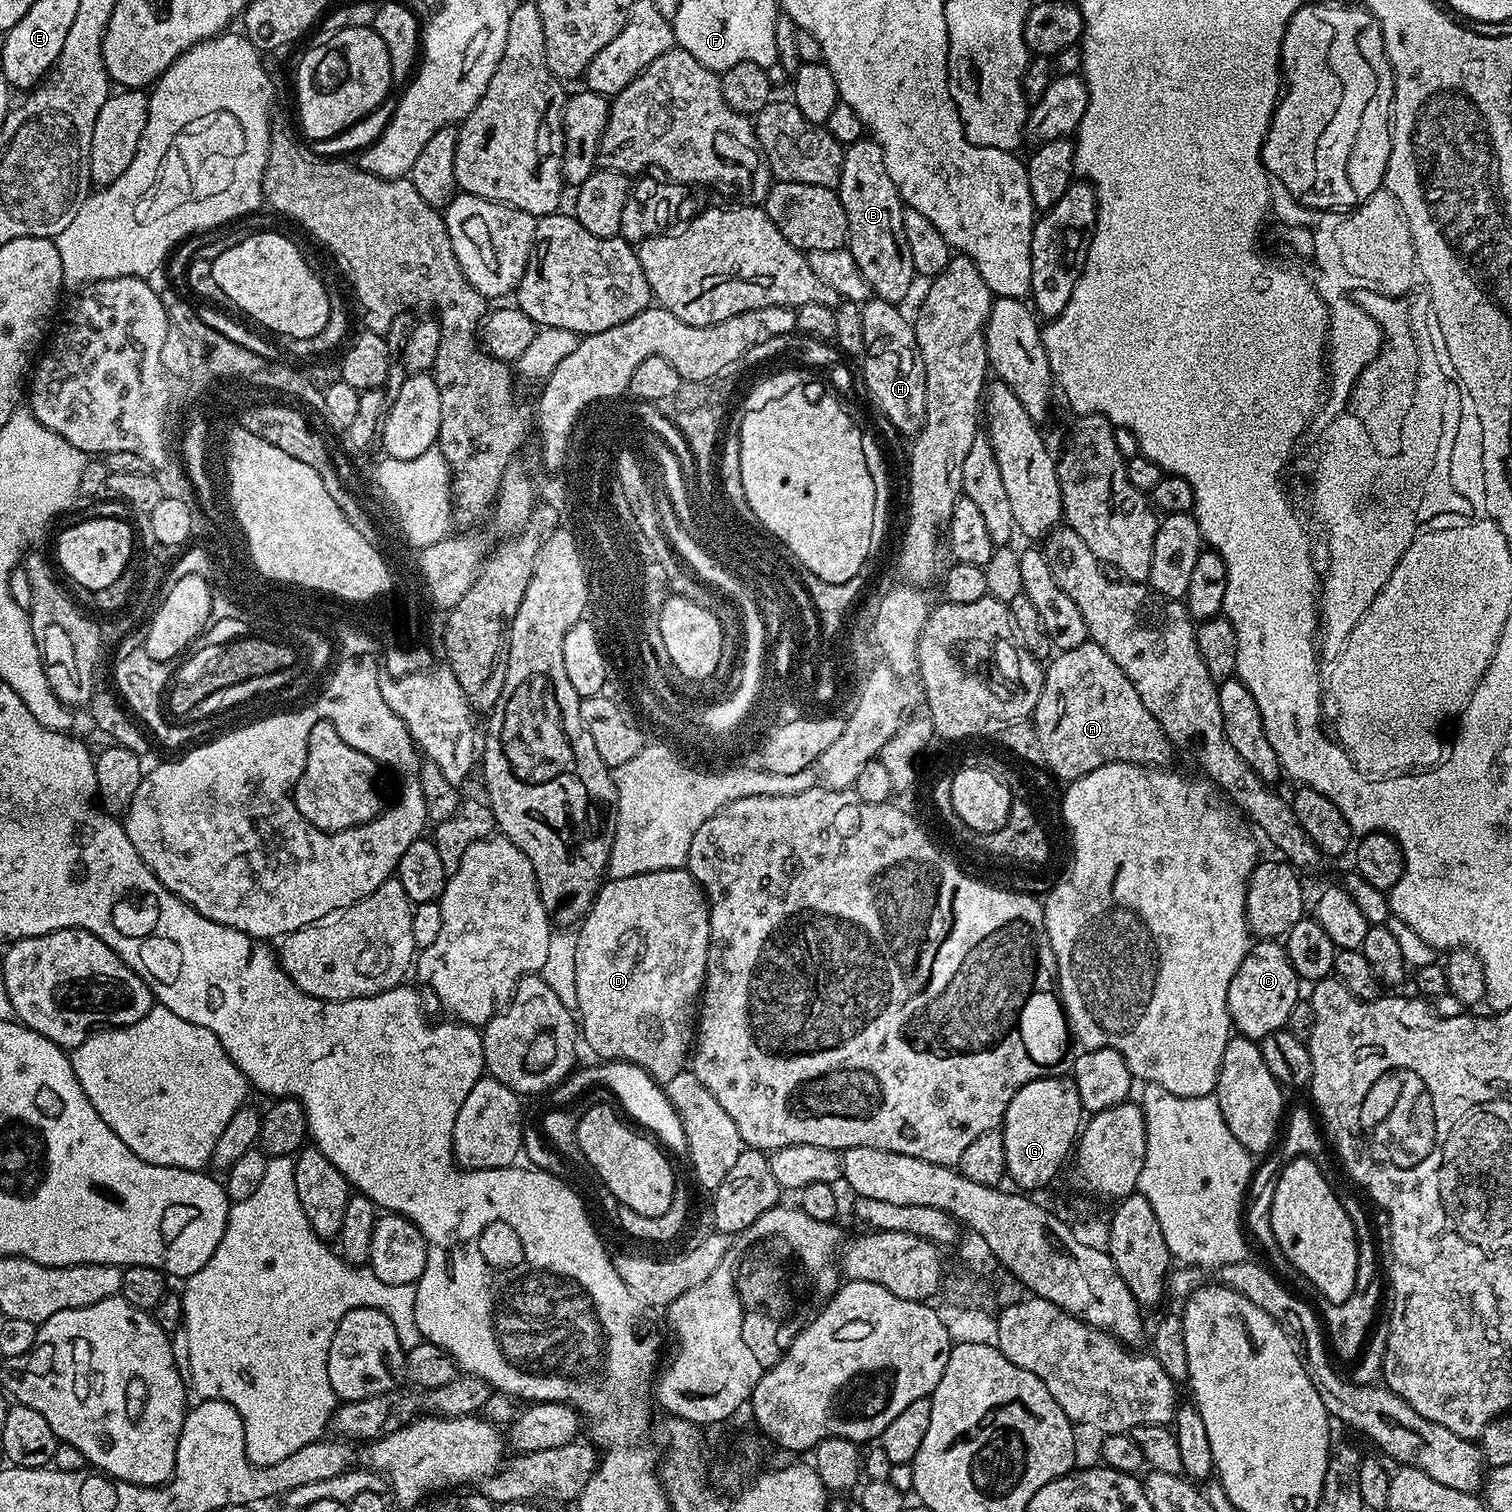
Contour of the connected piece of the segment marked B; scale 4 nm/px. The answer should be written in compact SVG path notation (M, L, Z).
M865 138L845 147L838 191L848 223L846 247L858 270L862 270L862 278L866 278L869 289L879 299L903 305L912 288L912 279L917 279L918 273L912 265L910 246L902 230L906 205L900 199L896 184L890 182L890 174L886 174L884 151L875 140Z

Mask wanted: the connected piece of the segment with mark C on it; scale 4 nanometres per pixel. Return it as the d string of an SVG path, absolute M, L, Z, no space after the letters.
M1257 939L1242 958L1242 966L1230 978L1228 1013L1233 1029L1249 1040L1261 1041L1266 1034L1279 1032L1287 1025L1290 1010L1302 999L1302 981L1297 976L1283 943Z

